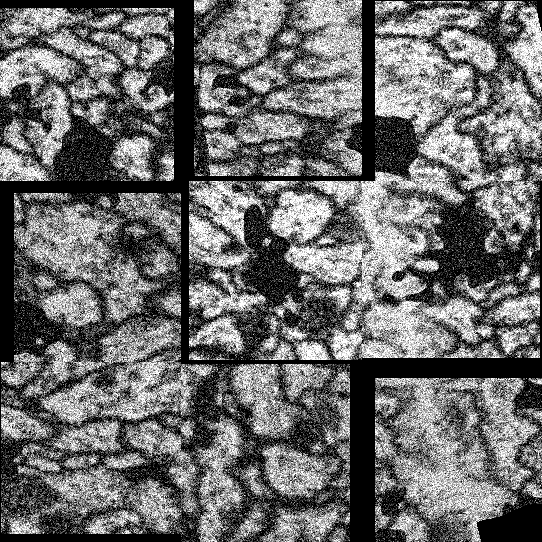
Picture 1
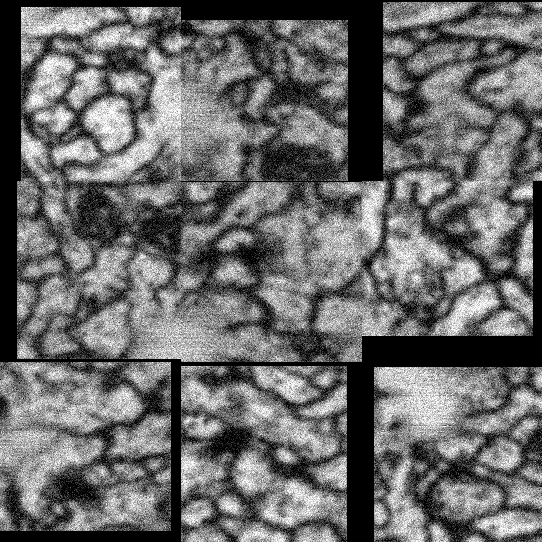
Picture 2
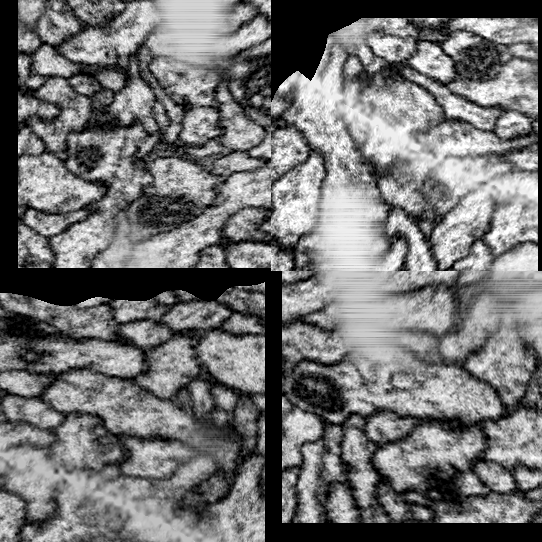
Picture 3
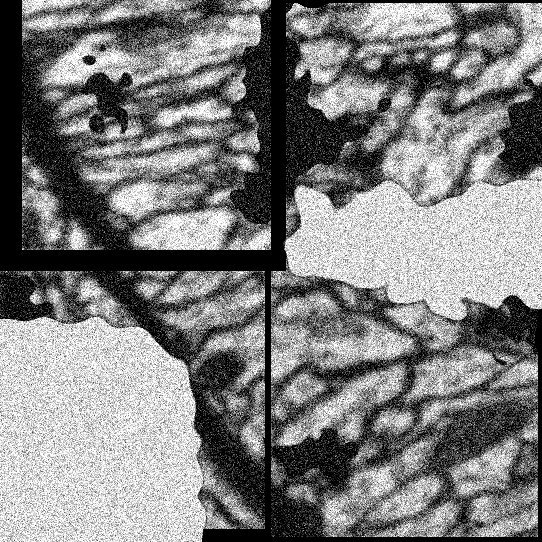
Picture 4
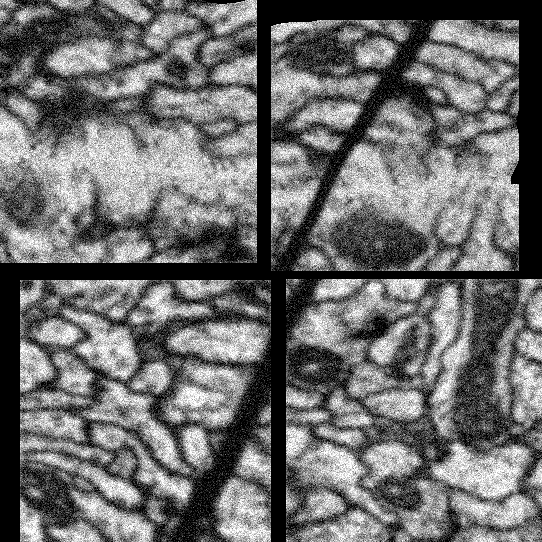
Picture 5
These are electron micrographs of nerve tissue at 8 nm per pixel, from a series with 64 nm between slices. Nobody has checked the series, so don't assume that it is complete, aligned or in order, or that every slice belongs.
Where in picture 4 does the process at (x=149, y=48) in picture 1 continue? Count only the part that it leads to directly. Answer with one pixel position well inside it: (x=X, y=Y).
(x=425, y=13)

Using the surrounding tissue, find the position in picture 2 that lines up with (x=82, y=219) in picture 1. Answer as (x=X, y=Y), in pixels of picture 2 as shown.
(x=308, y=224)

